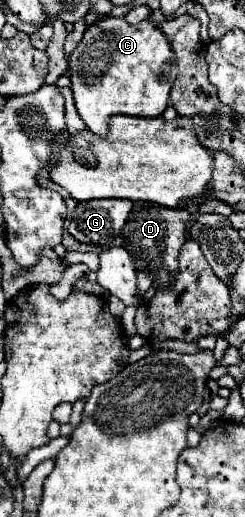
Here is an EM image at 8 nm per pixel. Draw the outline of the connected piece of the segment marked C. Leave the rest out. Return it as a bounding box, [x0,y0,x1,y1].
[69,17,177,137]

